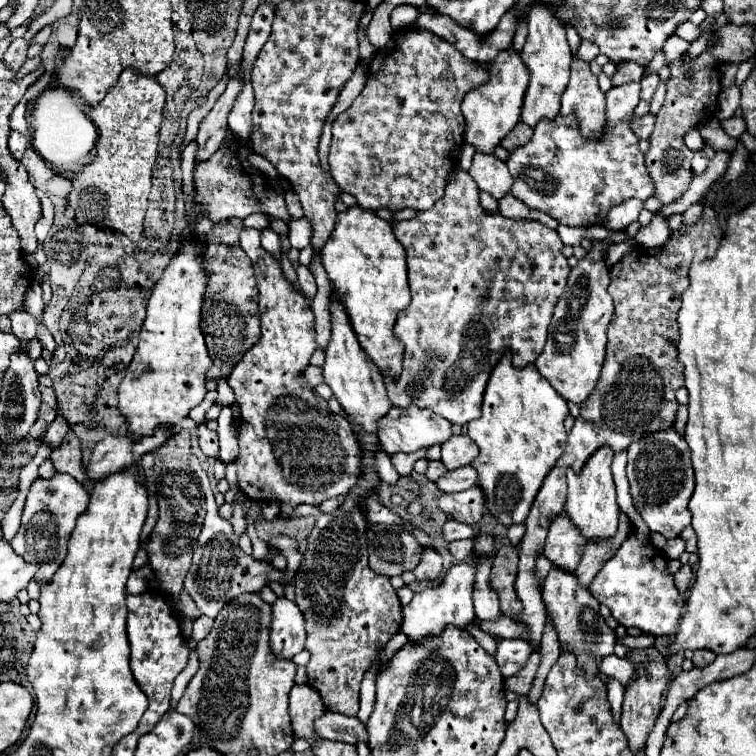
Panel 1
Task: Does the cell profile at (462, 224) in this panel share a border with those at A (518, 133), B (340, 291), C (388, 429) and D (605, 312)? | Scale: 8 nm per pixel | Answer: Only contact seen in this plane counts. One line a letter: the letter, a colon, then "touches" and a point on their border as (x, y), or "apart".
A: apart
B: touches (403, 308)
C: touches (424, 408)
D: touches (552, 315)

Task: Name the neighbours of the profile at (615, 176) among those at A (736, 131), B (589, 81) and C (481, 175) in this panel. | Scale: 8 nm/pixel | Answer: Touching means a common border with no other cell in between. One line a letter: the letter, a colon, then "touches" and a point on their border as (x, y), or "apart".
A: apart
B: touches (578, 123)
C: touches (511, 175)

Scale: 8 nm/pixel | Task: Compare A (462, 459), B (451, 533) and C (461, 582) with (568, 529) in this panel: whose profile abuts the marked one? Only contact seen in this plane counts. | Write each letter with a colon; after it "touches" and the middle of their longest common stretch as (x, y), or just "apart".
A: apart
B: apart
C: apart

